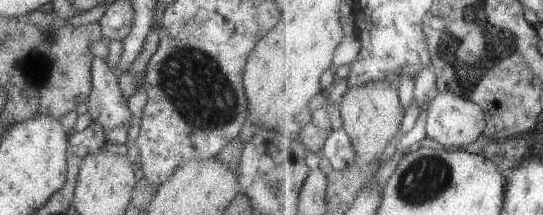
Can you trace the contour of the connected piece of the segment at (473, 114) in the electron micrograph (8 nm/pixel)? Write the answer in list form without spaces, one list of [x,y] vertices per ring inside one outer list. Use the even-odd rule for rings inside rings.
[[[453,91],[438,94],[429,102],[425,132],[428,143],[434,146],[455,146],[457,149],[473,144],[477,138],[483,137],[487,118],[480,104],[469,100],[466,96],[455,94]]]

